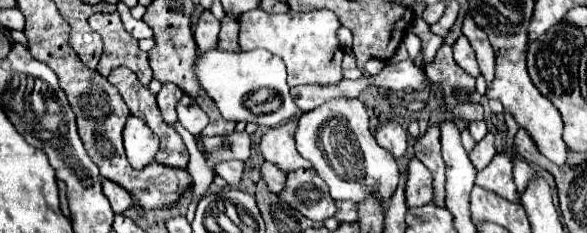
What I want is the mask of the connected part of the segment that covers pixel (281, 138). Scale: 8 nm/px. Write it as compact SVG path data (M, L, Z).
M290 120L282 126L270 128L260 142L262 156L276 164L282 172L294 172L298 168L312 168L308 160L300 156L294 144L294 132L296 132L296 120Z

